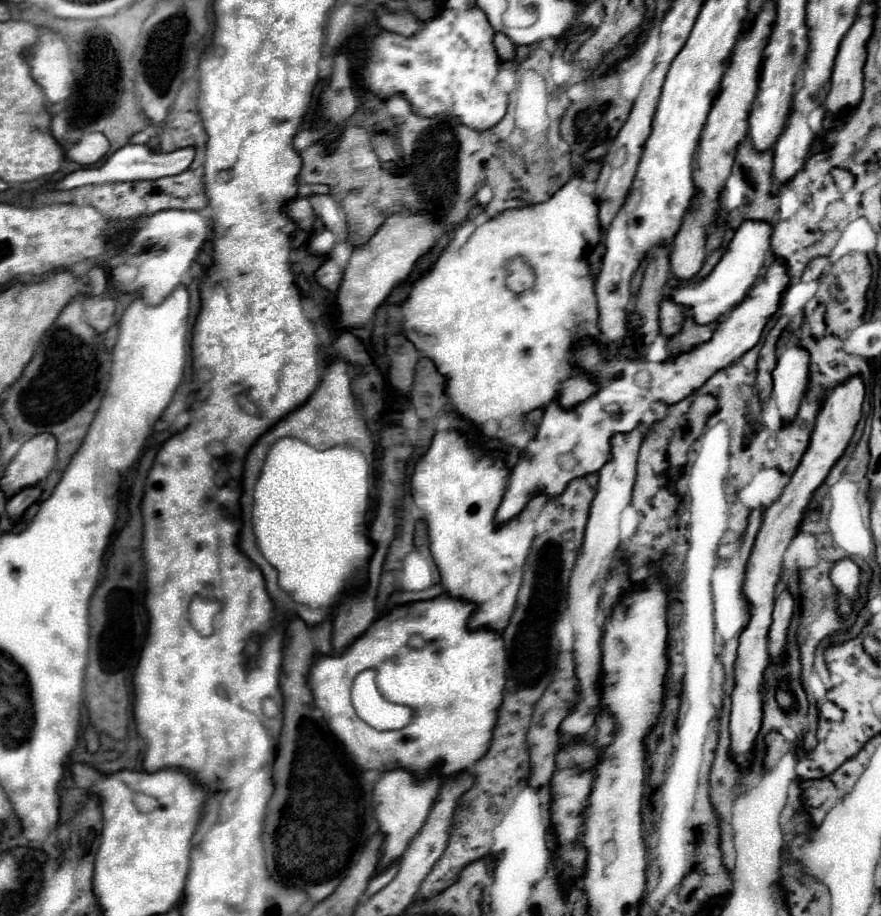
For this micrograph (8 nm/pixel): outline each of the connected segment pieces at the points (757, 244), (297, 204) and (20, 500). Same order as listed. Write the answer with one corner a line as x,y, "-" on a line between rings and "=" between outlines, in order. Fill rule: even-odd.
744,221
742,227
736,231
722,261
714,267
714,271
696,285
676,287
670,295
674,297
676,303
682,303
686,307
686,315
694,317
696,323
716,321
718,317
728,313
734,305
738,305
746,297
748,289
762,275
762,269
770,255
770,233
772,233
772,227
768,223
=
296,197
294,201
288,203
286,211
288,211
288,215
296,221
298,229
310,231
310,229
314,227
316,217
314,217
314,211
312,211
308,199
304,199
304,197
=
40,485
36,487
28,487
22,489
20,493
16,493
12,499
8,499
6,503
6,513
12,521
18,521
22,517
22,513
40,497

